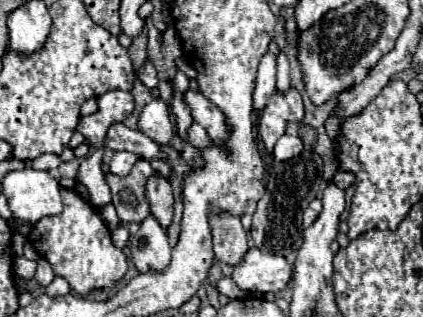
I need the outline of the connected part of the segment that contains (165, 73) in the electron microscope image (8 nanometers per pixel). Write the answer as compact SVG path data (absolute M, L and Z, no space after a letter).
M152 18L145 19L148 26L148 54L160 76L160 96L170 106L170 80L176 76L176 60L182 56L180 40L174 26L168 26L162 34L154 28Z

